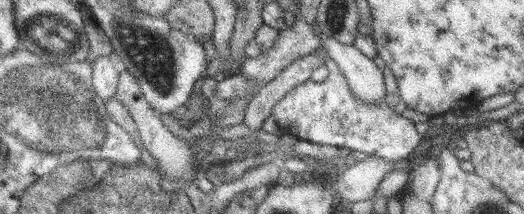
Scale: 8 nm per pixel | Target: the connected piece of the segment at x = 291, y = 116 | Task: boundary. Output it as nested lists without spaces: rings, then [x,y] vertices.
[[[334,64],[328,66],[328,77],[323,82],[309,80],[294,86],[271,108],[271,116],[282,132],[297,139],[348,148],[390,162],[412,158],[422,136],[411,120],[398,116],[383,100],[367,103],[354,98],[345,77]]]

